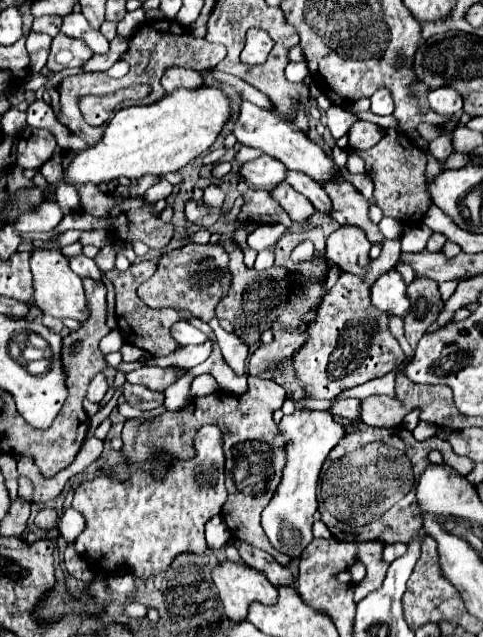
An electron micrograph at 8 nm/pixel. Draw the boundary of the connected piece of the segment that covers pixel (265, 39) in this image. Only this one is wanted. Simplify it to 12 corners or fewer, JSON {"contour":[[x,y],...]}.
{"contour":[[251,29],[241,53],[247,65],[265,63],[273,39]]}

